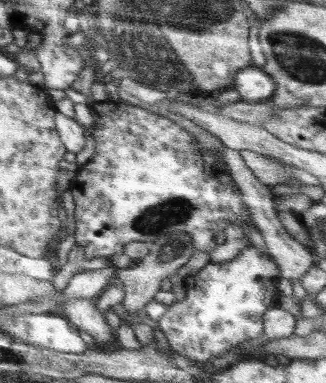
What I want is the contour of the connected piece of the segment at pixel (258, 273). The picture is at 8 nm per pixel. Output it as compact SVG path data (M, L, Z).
M252 245L229 262L208 262L196 275L186 278L185 299L167 307L158 321L159 329L172 350L202 365L212 357L226 354L239 343L260 337L264 314L279 295L280 279L273 257Z

